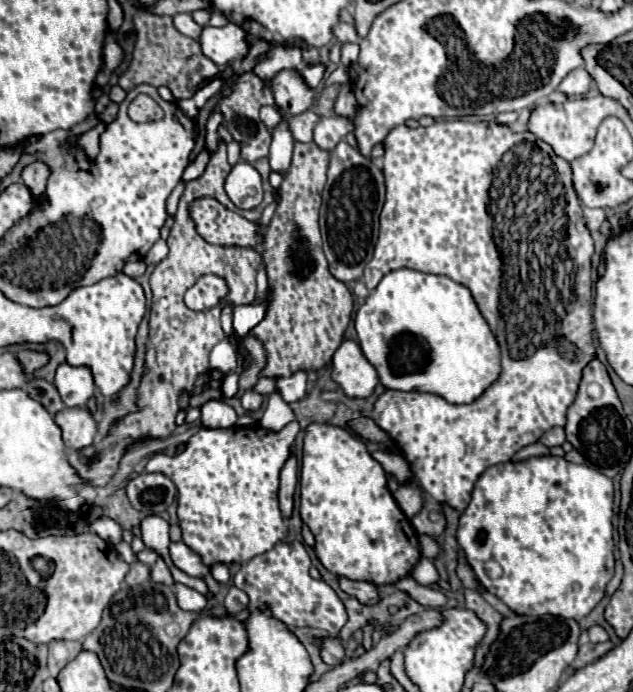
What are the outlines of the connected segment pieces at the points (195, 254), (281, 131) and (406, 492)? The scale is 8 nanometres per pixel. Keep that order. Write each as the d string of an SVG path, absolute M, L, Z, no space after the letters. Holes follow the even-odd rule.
M219 143L217 155L211 155L211 161L205 169L205 173L187 183L187 189L179 201L179 209L175 213L175 225L171 227L171 235L167 239L169 255L155 267L151 273L151 289L153 289L153 305L151 305L151 317L149 317L149 341L147 341L147 359L145 359L145 377L139 387L139 413L129 413L123 421L119 421L113 431L101 439L99 443L93 443L91 447L85 447L83 451L69 451L69 463L77 471L77 475L85 481L85 485L91 487L103 487L109 483L109 479L115 475L119 459L123 457L129 443L141 439L141 437L169 437L175 431L175 417L179 413L179 395L181 393L195 393L195 381L199 375L209 373L209 355L211 349L223 341L223 329L221 329L221 311L225 305L253 305L257 297L257 269L263 263L263 257L253 247L223 247L223 245L211 245L207 243L195 227L195 221L189 215L189 205L193 199L209 197L213 195L221 205L227 209L245 215L249 221L259 223L263 209L273 203L271 191L265 193L265 199L259 207L249 211L239 211L225 193L225 179L231 171L231 165L227 163L225 143ZM201 275L217 275L227 281L229 293L221 299L215 307L207 311L191 311L183 303L185 291L197 283Z
M283 121L275 131L273 131L273 143L271 143L271 153L269 153L269 165L271 171L277 171L285 175L291 167L291 155L293 155L293 137L287 129L287 123Z
M415 483L399 487L393 497L395 497L397 505L401 507L401 511L405 513L407 518L410 519L421 511L423 495L421 495L421 489Z

